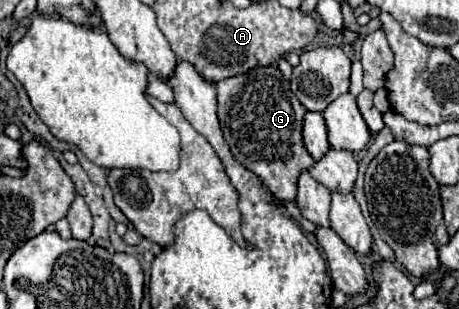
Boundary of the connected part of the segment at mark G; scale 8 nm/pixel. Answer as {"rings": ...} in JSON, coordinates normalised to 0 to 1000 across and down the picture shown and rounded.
{"rings":[[[556,217],[556,230],[473,269],[477,392],[512,515],[569,573],[608,650],[647,644],[647,579],[686,521],[660,469],[664,346],[630,288],[630,262],[603,217]]]}

